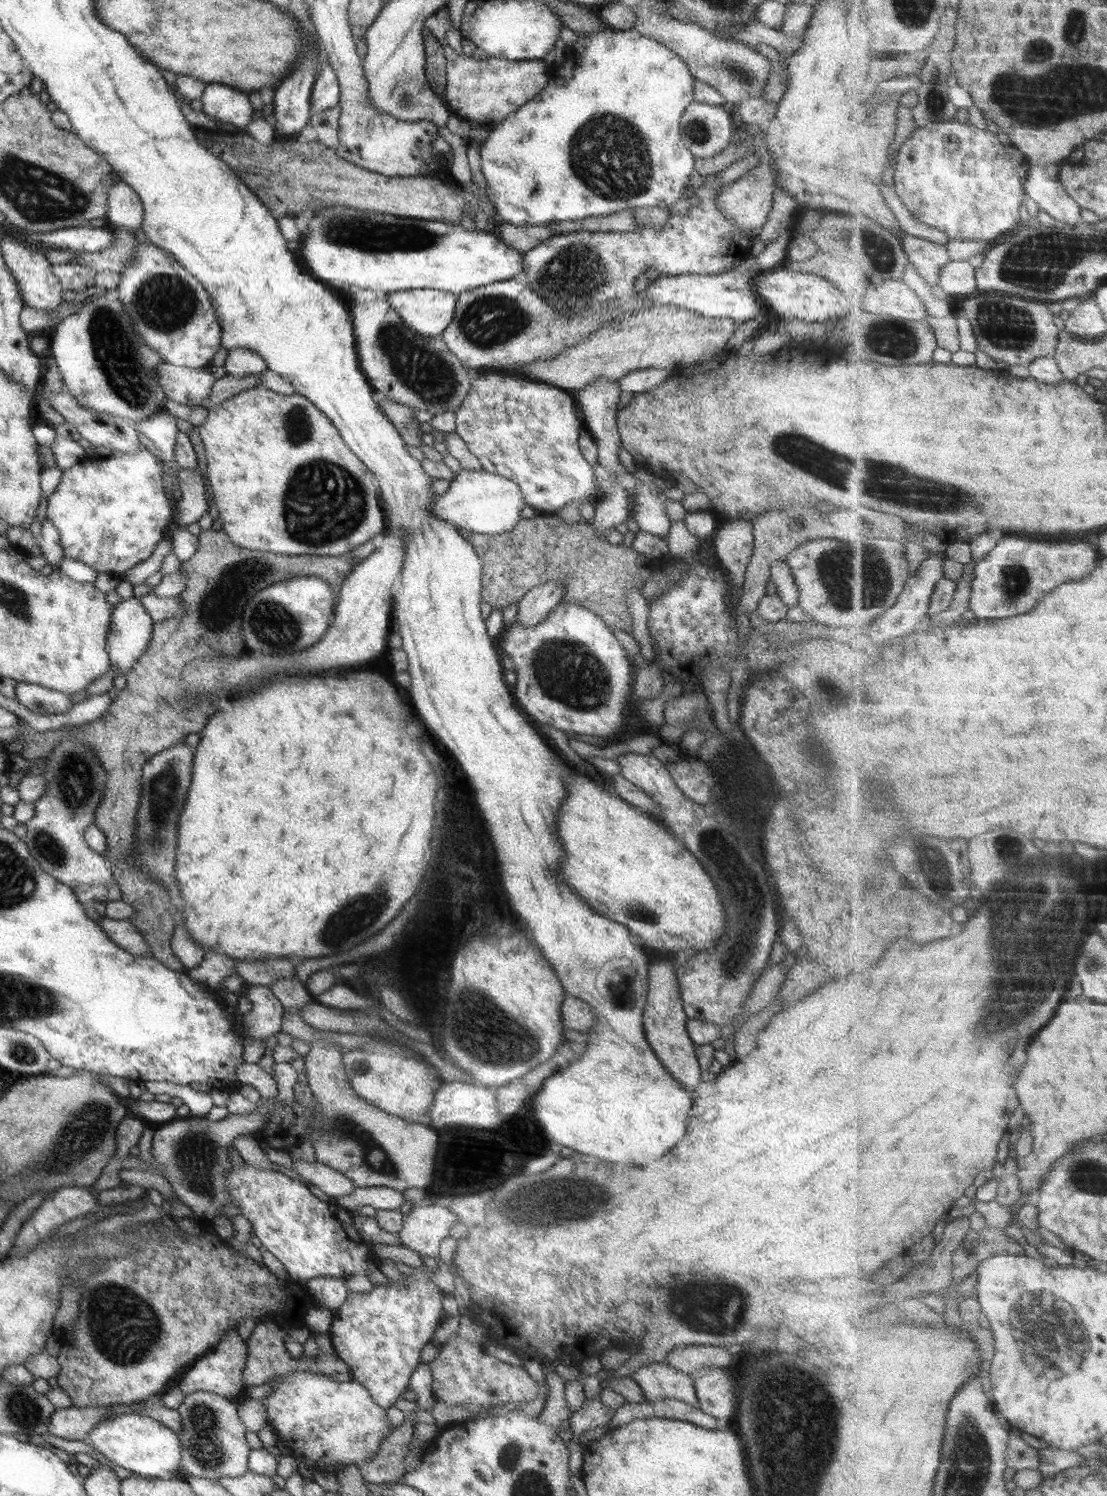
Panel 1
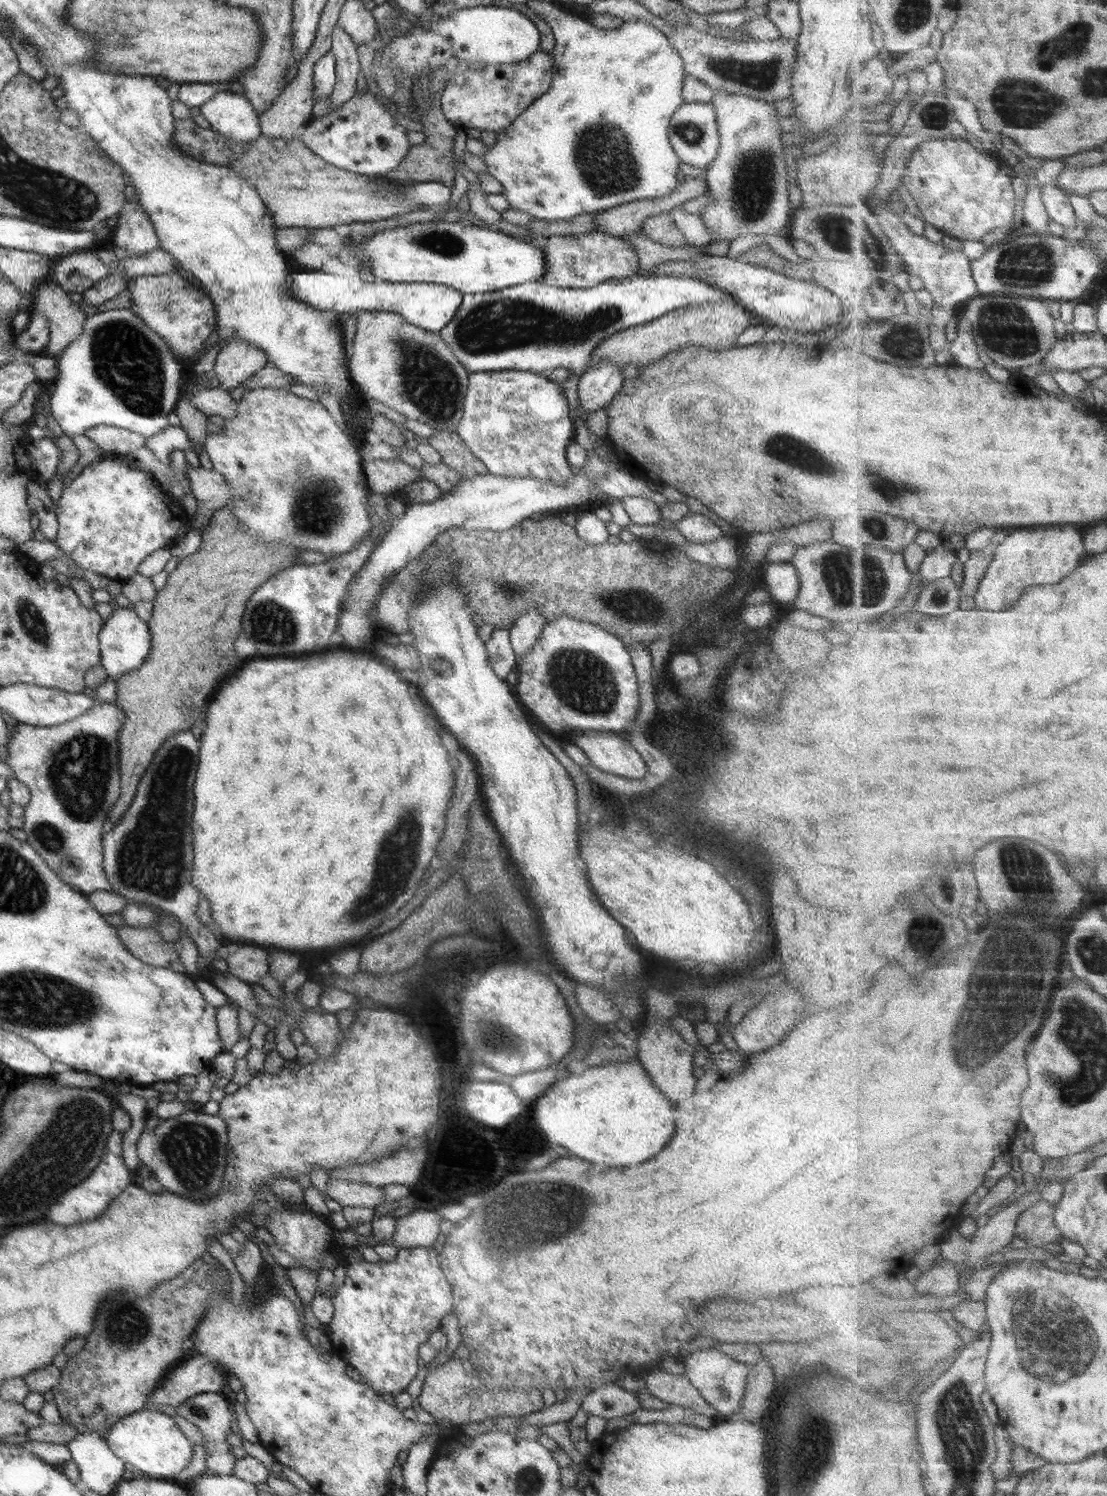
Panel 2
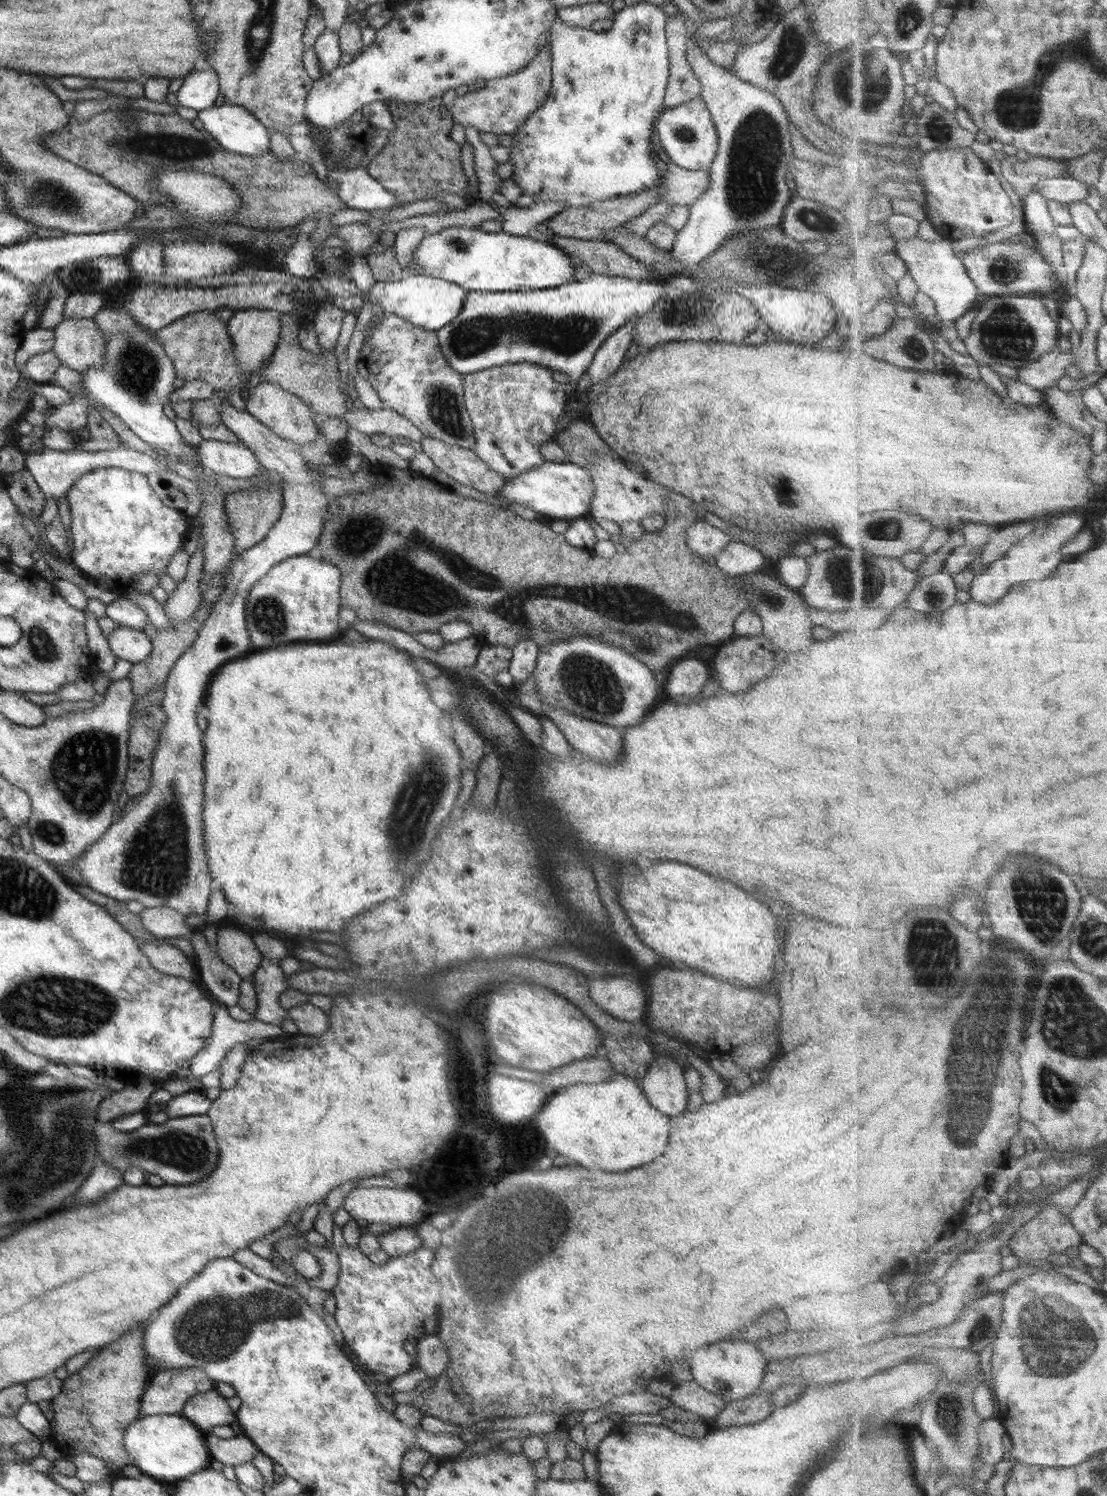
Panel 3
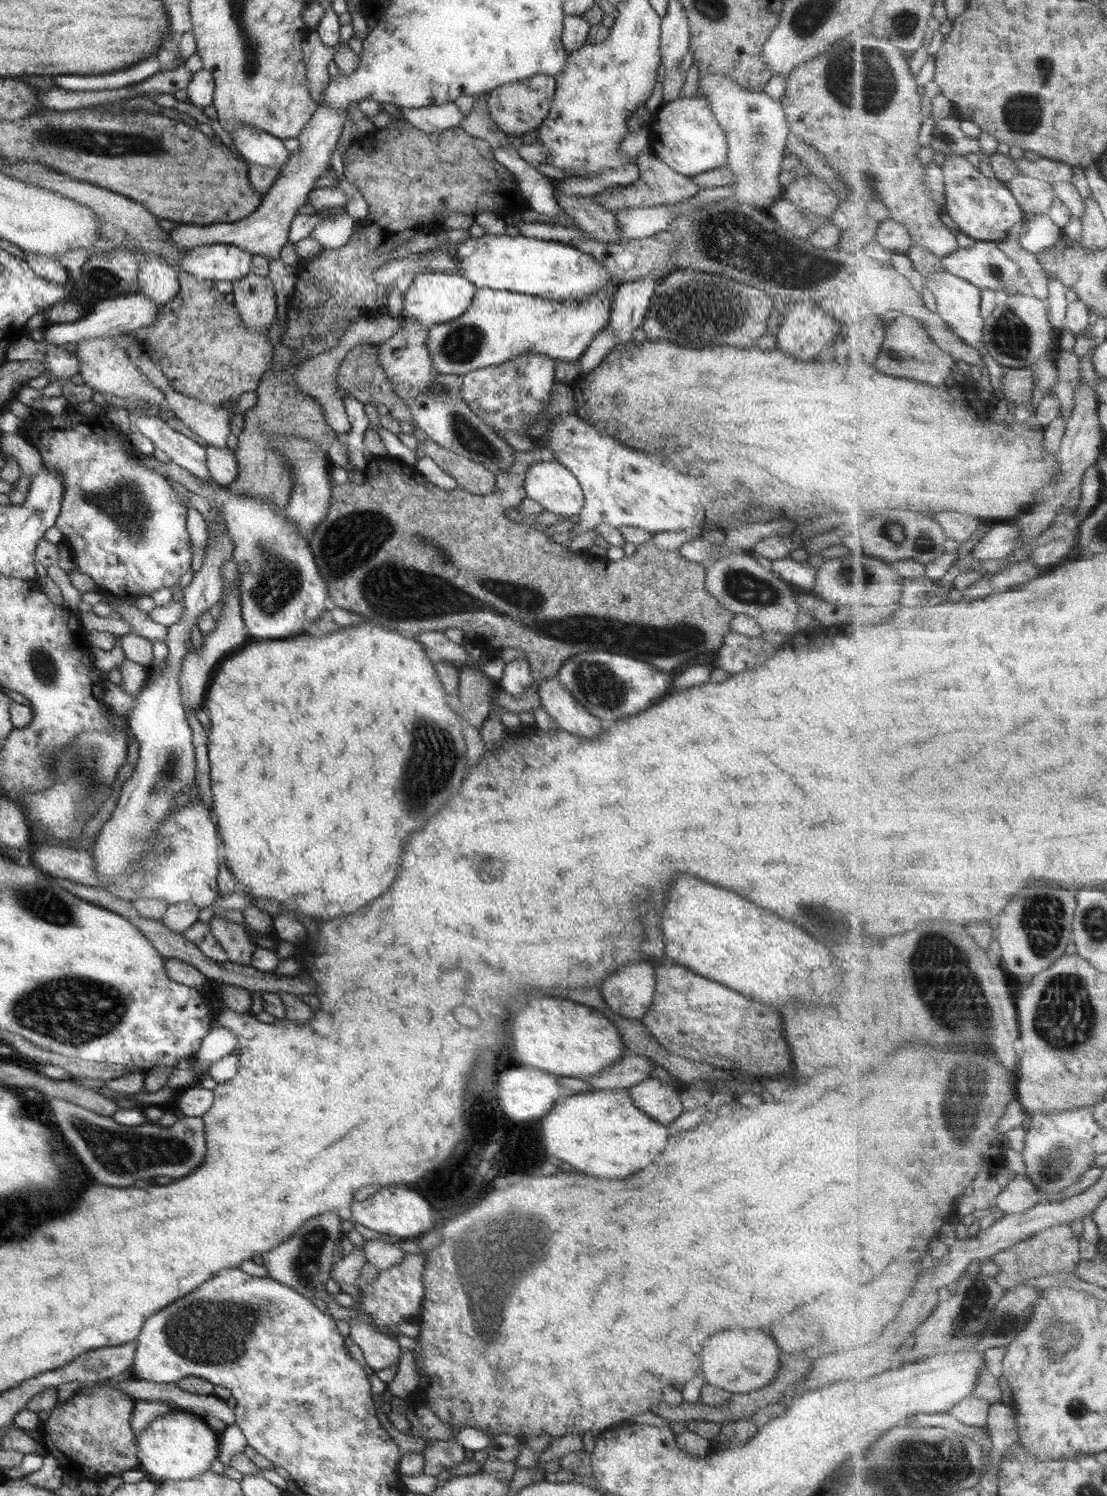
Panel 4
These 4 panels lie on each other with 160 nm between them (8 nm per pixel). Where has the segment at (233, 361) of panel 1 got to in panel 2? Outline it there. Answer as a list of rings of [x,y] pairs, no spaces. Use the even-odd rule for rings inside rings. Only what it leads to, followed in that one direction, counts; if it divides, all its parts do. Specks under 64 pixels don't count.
[[[225,339],[216,350],[212,381],[223,391],[230,392],[259,372],[267,362],[266,352],[246,340]]]

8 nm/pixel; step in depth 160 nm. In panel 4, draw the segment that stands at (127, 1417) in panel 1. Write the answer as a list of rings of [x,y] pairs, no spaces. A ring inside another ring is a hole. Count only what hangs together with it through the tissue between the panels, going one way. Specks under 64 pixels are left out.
[[[171,1409],[151,1421],[136,1440],[138,1468],[146,1477],[159,1480],[191,1480],[209,1471],[209,1465],[217,1458],[219,1435],[207,1426],[203,1419],[191,1413]]]

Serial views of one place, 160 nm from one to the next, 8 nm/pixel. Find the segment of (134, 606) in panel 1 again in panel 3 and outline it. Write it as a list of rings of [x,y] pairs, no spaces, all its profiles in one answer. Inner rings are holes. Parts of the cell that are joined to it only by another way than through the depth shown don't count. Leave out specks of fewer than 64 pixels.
[[[116,626],[107,636],[109,650],[115,658],[143,664],[152,649],[150,638],[143,631]]]

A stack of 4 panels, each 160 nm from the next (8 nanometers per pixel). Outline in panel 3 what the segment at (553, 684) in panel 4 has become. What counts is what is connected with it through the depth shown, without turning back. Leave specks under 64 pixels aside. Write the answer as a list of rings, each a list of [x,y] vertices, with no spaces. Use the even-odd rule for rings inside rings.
[[[543,706],[545,715],[566,738],[571,749],[598,763],[613,763],[620,757],[621,731],[567,712],[563,707]]]

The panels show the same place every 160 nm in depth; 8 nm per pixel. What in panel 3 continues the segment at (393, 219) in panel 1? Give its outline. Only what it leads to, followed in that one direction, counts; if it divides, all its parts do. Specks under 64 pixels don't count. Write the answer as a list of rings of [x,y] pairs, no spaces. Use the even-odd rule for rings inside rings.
[[[447,227],[439,232],[424,234],[422,239],[416,245],[416,249],[412,252],[412,257],[416,262],[418,268],[416,268],[416,274],[419,275],[429,275],[438,279],[447,280],[447,282],[452,282],[458,284],[461,288],[466,291],[481,291],[481,292],[519,292],[527,291],[531,289],[543,289],[543,288],[555,288],[561,284],[567,284],[574,280],[574,274],[576,272],[577,262],[563,252],[560,248],[552,245],[544,240],[539,240],[534,235],[528,236],[511,236],[503,231],[499,232],[483,232],[479,231],[479,228],[467,228],[467,227]]]

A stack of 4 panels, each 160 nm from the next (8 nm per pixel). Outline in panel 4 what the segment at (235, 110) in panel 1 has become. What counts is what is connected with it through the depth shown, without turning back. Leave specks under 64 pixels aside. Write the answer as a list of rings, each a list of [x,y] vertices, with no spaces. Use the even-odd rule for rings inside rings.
[[[234,126],[234,130],[227,133],[237,152],[247,163],[280,169],[288,161],[290,152],[283,141],[266,132],[250,126]]]

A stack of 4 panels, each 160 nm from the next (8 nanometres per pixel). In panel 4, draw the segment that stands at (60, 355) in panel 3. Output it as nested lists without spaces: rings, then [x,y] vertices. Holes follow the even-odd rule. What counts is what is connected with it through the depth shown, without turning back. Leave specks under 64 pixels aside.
[[[119,336],[84,338],[75,343],[77,350],[74,355],[80,362],[78,375],[82,378],[83,384],[92,390],[99,391],[103,396],[113,395],[127,401],[142,402],[142,406],[161,407],[165,401],[164,394],[161,394],[135,365],[127,361],[127,353],[125,353],[125,347],[121,345]]]

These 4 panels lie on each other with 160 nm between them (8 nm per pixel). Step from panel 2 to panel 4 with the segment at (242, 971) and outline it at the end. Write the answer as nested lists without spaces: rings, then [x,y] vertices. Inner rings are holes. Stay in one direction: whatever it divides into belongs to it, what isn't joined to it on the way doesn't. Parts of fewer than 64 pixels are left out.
[[[213,915],[209,919],[209,926],[214,940],[224,950],[227,961],[249,964],[256,946],[250,943],[247,930],[240,924],[219,915]]]

